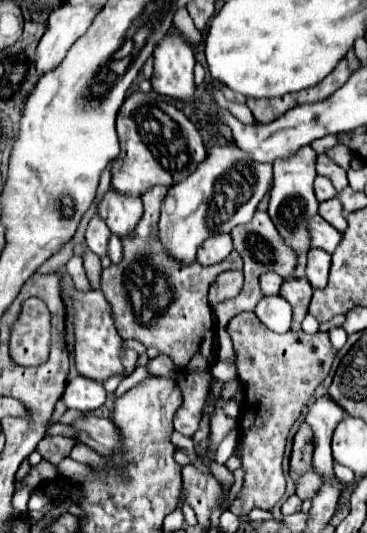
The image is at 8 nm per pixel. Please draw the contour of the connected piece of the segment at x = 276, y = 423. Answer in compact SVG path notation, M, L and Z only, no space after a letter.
M241 313L233 317L227 325L227 331L237 351L237 377L245 391L245 397L241 403L241 415L239 415L239 439L243 445L241 467L245 471L245 483L243 483L243 489L237 493L237 497L231 503L231 513L243 515L243 513L249 513L253 507L271 511L275 503L285 495L285 475L283 475L281 463L283 463L283 453L285 453L289 431L299 421L301 411L307 405L307 401L313 397L315 389L329 375L337 349L331 345L329 333L317 331L315 335L309 335L305 331L289 331L289 333L279 335L279 333L269 331L255 317L255 313Z

